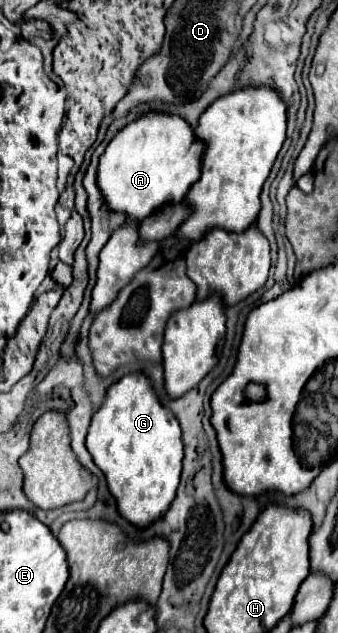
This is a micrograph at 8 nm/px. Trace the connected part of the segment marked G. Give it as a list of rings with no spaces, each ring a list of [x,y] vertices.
[[[127,375],[109,387],[103,405],[99,407],[99,411],[93,413],[87,433],[87,449],[93,457],[93,463],[103,471],[109,491],[117,501],[117,511],[127,523],[137,529],[145,529],[155,519],[161,519],[167,513],[181,481],[181,429],[175,415],[159,403],[151,389],[151,383],[143,375]]]

